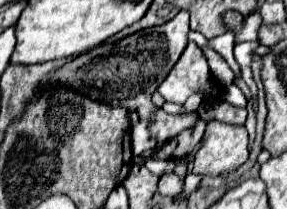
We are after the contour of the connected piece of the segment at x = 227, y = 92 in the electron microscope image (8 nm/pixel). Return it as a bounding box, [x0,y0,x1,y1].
[223,85,247,107]

